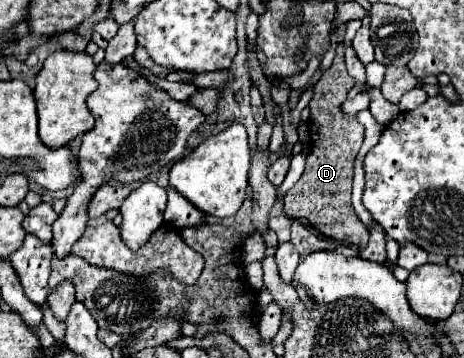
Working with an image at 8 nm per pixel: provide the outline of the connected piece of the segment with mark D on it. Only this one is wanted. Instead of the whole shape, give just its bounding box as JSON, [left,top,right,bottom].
[284,45,370,249]

